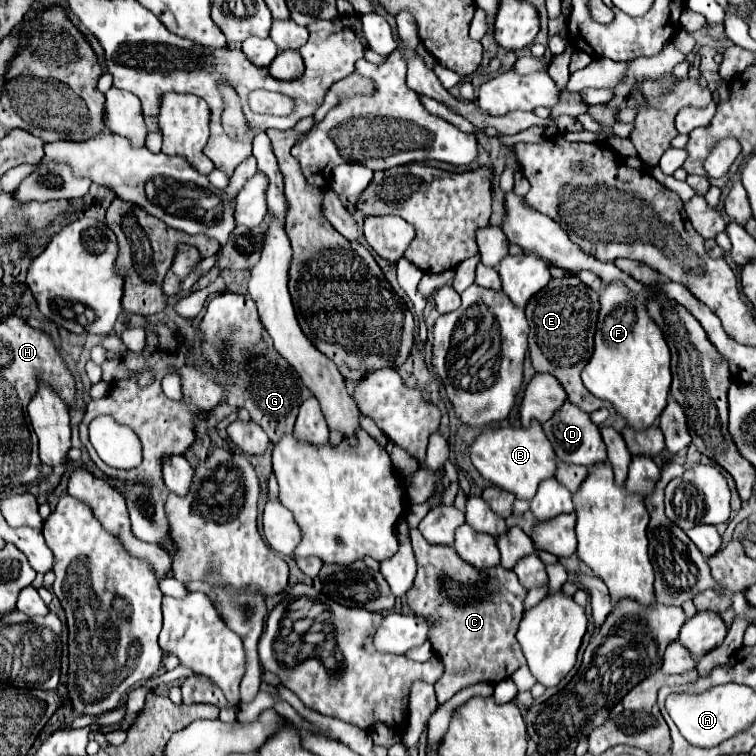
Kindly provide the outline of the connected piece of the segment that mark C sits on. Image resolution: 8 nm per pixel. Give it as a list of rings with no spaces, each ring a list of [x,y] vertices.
[[[418,529],[410,531],[410,539],[418,575],[408,591],[408,607],[414,615],[426,617],[432,623],[428,639],[444,665],[444,673],[436,681],[438,703],[446,703],[458,691],[482,681],[500,683],[518,667],[526,665],[514,635],[524,613],[528,591],[516,573],[500,565],[494,569],[474,569],[452,547],[426,543]]]

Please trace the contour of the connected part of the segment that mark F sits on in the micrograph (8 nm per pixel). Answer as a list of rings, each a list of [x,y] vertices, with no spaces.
[[[620,281],[604,285],[600,291],[594,355],[582,371],[582,381],[594,397],[610,401],[634,429],[650,427],[666,407],[672,383],[670,349],[644,303]]]

